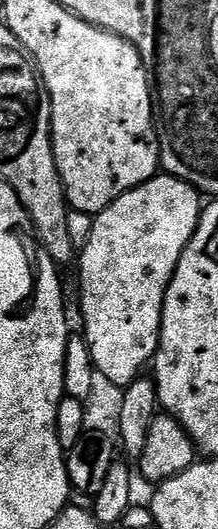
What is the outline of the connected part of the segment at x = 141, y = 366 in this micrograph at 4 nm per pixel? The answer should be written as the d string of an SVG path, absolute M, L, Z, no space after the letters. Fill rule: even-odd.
M167 172L127 190L92 219L90 236L79 251L80 314L84 317L83 341L87 343L95 373L123 388L149 369L160 349L160 325L164 319L164 297L178 268L182 252L190 244L200 223L202 195L188 182Z

